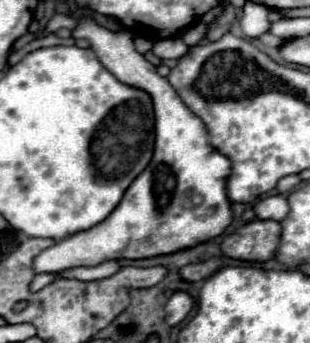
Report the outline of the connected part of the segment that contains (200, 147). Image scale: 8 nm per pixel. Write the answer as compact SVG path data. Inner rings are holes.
M82 20L78 24L78 28L72 32L72 36L74 38L86 38L92 44L92 50L98 56L98 60L122 84L132 86L132 88L140 88L146 94L150 94L152 104L154 104L154 132L156 132L154 156L152 156L150 164L142 170L142 174L138 174L138 178L130 184L130 188L126 190L120 204L114 208L114 212L104 222L96 224L90 230L68 236L66 240L56 242L56 246L40 252L34 260L34 270L36 272L60 272L60 270L66 270L66 268L76 268L76 266L98 266L106 260L156 258L156 256L166 256L166 254L174 254L174 252L194 248L208 238L216 238L220 234L220 230L224 234L224 230L234 220L228 190L226 190L226 184L228 184L228 178L230 178L230 172L232 172L232 164L224 154L220 154L208 142L208 130L206 130L204 122L194 112L190 112L190 108L186 108L186 104L174 92L170 82L166 78L158 76L156 68L142 54L138 54L134 50L134 42L132 42L130 32L110 32L102 26L98 26L94 20ZM204 208L214 210L214 214L206 222L202 222Z

